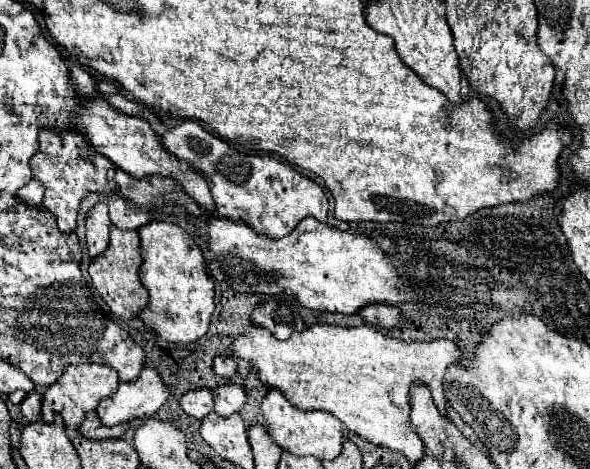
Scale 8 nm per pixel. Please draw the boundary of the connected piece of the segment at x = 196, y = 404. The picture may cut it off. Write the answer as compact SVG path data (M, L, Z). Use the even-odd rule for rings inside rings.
M198 388L198 390L186 392L180 400L180 406L188 416L194 416L194 418L202 420L212 410L212 392L210 392L210 388Z

